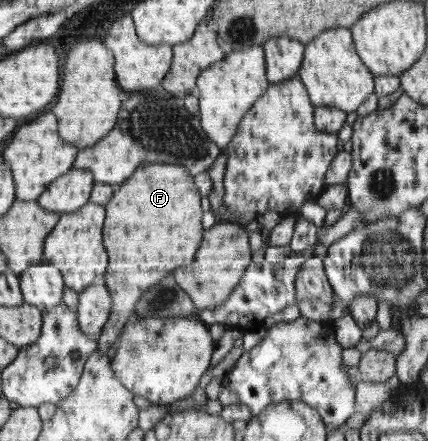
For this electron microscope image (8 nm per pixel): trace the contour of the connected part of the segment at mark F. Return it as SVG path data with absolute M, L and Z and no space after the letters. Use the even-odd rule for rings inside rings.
M161 163L141 164L125 183L117 187L105 207L103 242L109 258L106 285L113 297L113 310L97 341L99 349L106 353L107 345L117 342L124 325L133 318L134 308L143 294L161 278L165 278L169 272L173 272L177 266L187 266L194 262L203 236L201 228L203 210L201 210L201 194L197 192L187 168Z

